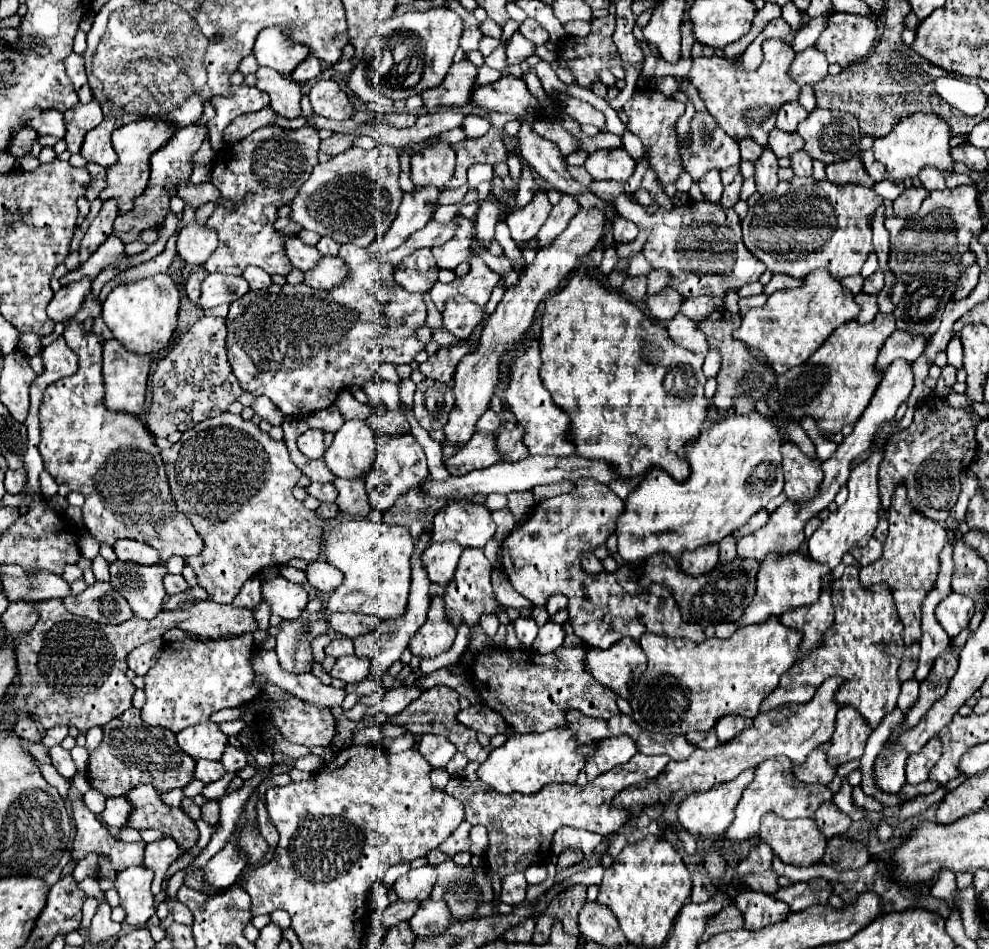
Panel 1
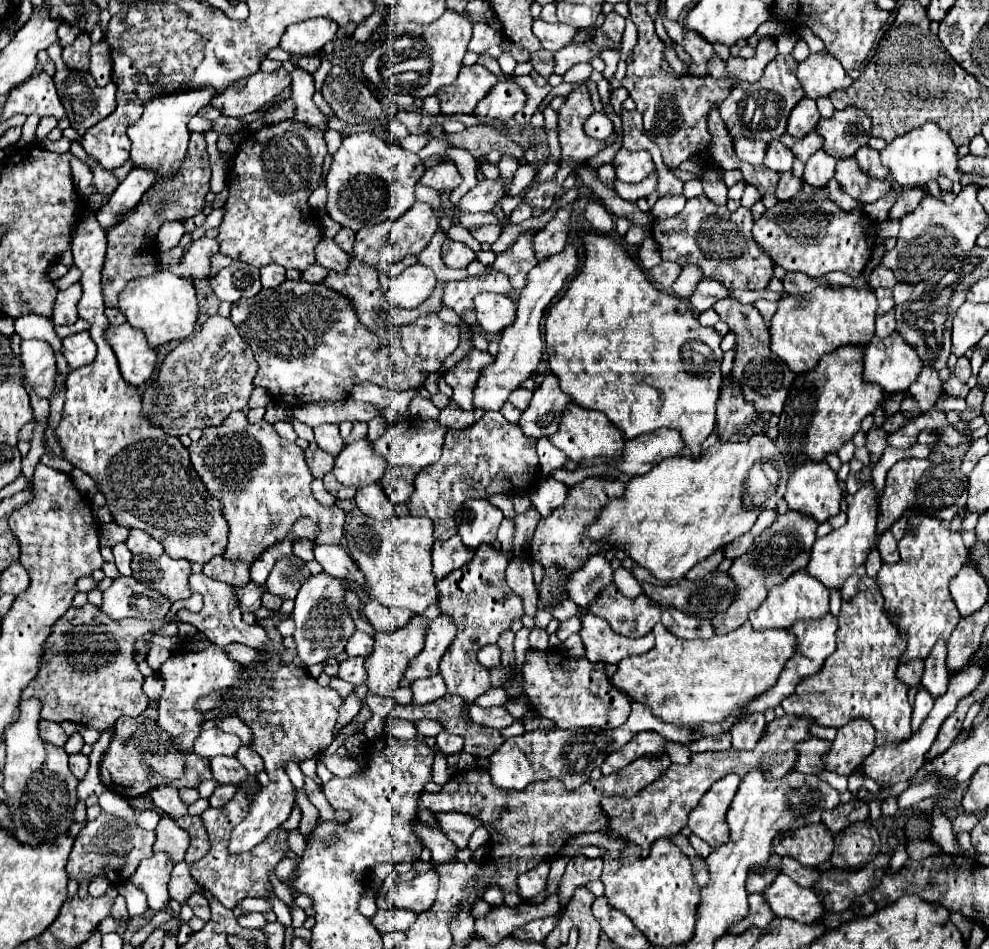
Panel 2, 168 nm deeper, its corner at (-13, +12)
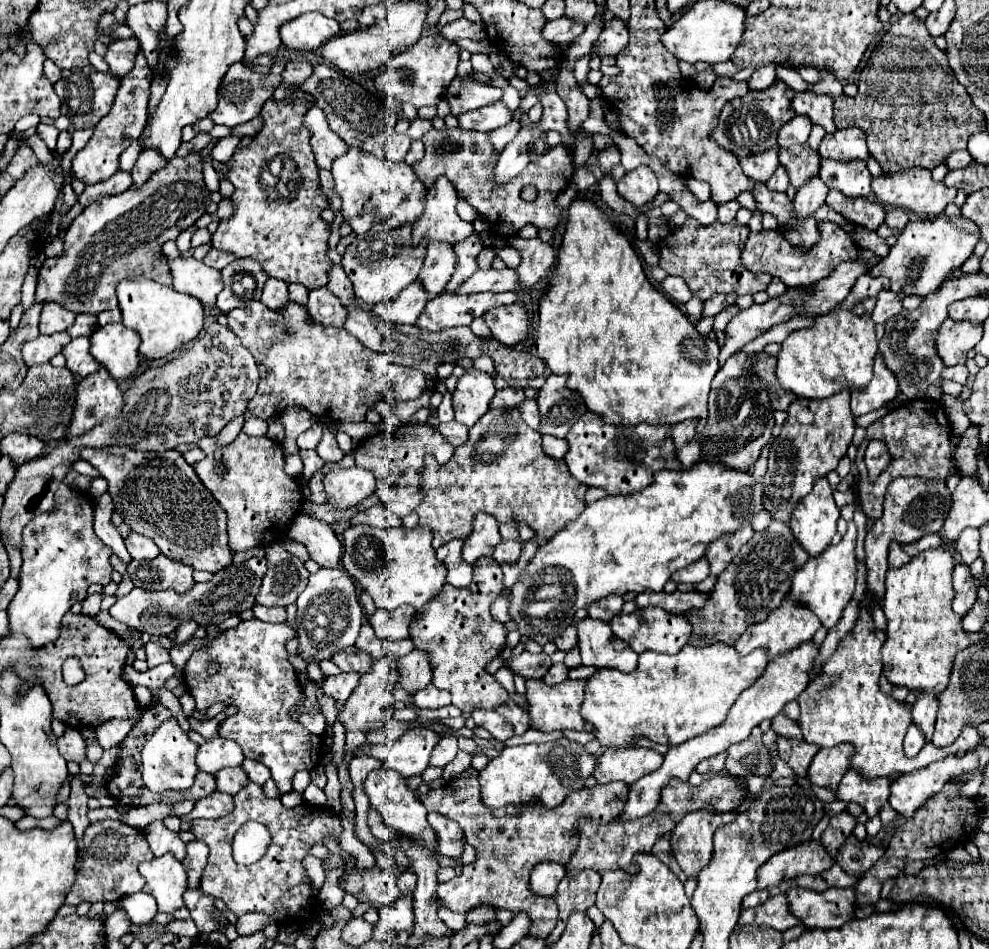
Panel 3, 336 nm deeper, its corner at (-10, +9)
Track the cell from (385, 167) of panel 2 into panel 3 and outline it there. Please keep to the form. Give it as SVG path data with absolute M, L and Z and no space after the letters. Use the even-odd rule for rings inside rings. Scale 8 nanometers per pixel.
M349 148L343 156L335 158L331 174L335 180L333 190L343 202L343 220L349 222L355 234L365 234L375 222L385 222L389 228L393 228L405 222L413 224L421 216L421 188L425 186L405 162L379 160L361 148Z

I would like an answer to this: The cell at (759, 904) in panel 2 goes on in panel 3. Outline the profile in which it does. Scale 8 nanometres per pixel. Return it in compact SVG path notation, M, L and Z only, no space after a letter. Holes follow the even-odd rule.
M783 894L777 896L769 896L767 902L759 904L754 909L755 916L757 916L757 924L764 926L771 926L775 930L785 932L791 926L797 926L799 922L789 914L787 910L787 898Z

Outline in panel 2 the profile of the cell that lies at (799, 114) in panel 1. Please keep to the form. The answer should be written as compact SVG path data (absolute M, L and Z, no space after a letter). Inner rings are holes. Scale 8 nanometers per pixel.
M804 97L790 113L788 119L788 133L792 137L804 137L816 129L816 123L820 121L820 113L816 109L816 101Z

